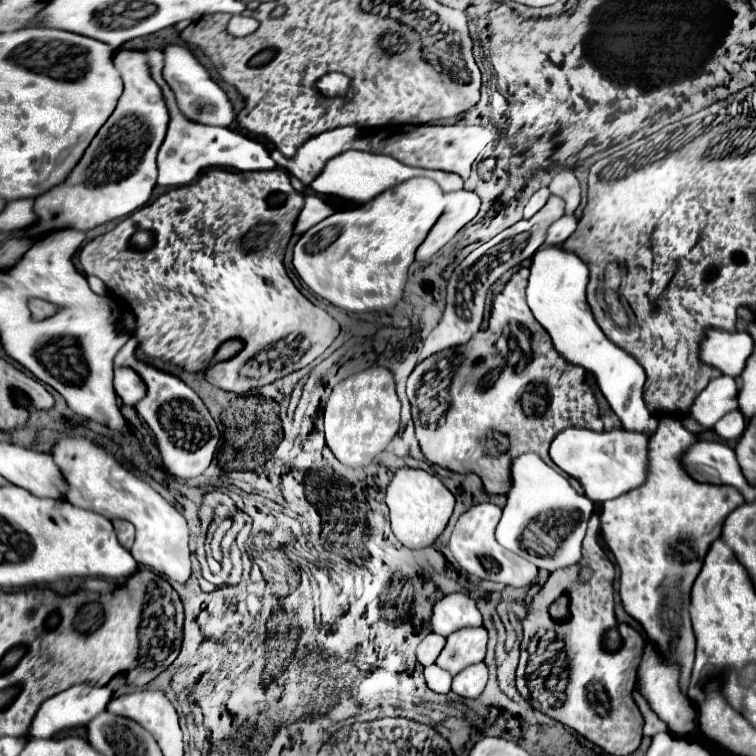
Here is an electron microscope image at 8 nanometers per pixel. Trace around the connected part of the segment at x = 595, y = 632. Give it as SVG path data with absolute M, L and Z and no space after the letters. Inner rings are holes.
M595 512L589 520L587 536L583 540L583 560L571 568L557 570L549 576L547 584L541 588L541 592L535 596L533 604L529 606L529 618L525 620L525 622L539 622L539 628L541 626L553 628L563 636L567 656L569 656L567 700L563 702L559 714L551 714L551 718L573 728L575 732L579 732L593 744L595 744L595 718L611 718L611 722L615 722L615 714L619 714L619 718L623 718L623 722L627 722L627 726L635 726L635 718L639 718L639 730L635 730L635 734L643 734L643 716L639 714L639 708L635 706L633 694L631 694L631 702L615 702L615 706L611 706L611 694L607 694L611 684L613 686L625 684L625 682L629 684L631 674L633 674L633 684L635 684L637 664L639 664L645 640L643 640L641 632L637 632L631 626L619 624L615 618L615 592L613 592L615 566L607 558L605 548L599 544L599 534L601 534L601 516L599 516L599 512ZM581 566L593 568L593 578L585 586L577 578ZM561 596L569 598L569 618L565 622L557 622L549 614L549 606ZM611 628L615 628L621 636L619 648L605 646L605 634ZM607 704L609 704L609 710L607 710Z

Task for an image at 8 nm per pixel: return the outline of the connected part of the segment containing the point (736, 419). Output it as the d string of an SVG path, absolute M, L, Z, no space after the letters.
M739 410L727 412L727 414L713 426L713 430L715 430L721 438L725 438L725 440L737 440L737 438L743 434L743 430L745 430L743 414L741 414Z

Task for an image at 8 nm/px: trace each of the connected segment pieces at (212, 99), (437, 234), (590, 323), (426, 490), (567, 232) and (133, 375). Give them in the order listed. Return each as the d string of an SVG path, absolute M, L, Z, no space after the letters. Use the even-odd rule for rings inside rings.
M165 46L165 80L171 84L177 96L179 110L199 124L209 126L229 126L235 120L233 106L225 92L211 80L209 72L197 62L197 58L183 46Z
M459 190L446 194L449 205L441 214L439 222L431 228L431 234L425 238L425 242L417 250L417 260L429 260L437 250L441 250L467 222L471 222L481 206L481 200L475 192Z
M541 248L533 256L531 264L527 306L533 312L535 320L551 336L555 350L569 364L579 364L595 374L603 396L607 398L613 412L621 418L623 428L645 430L645 432L651 430L651 434L655 434L657 420L651 416L651 412L643 402L643 384L645 384L643 368L629 354L617 348L595 322L591 306L587 302L587 282L589 282L589 270L577 254L567 252L563 248Z
M399 468L387 488L387 506L391 510L391 528L397 540L407 548L427 548L445 530L453 508L455 496L439 480L439 476L419 468Z
M561 216L559 220L555 220L547 230L545 244L547 246L563 246L563 242L575 232L577 222L579 220L575 216Z
M115 368L115 392L121 396L123 404L133 406L133 402L139 402L147 394L147 386L141 380L141 376L133 368Z

